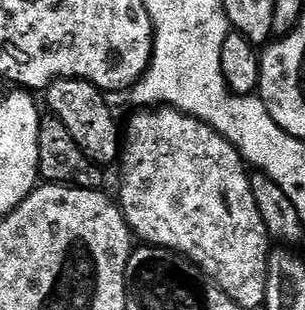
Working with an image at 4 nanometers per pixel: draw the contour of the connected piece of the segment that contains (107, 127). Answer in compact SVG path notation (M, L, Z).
M57 79L43 92L44 106L48 114L59 117L63 125L71 133L75 145L83 149L83 157L90 159L102 169L116 164L119 159L121 139L119 136L119 123L113 120L113 111L109 108L106 92L100 91L82 79Z

